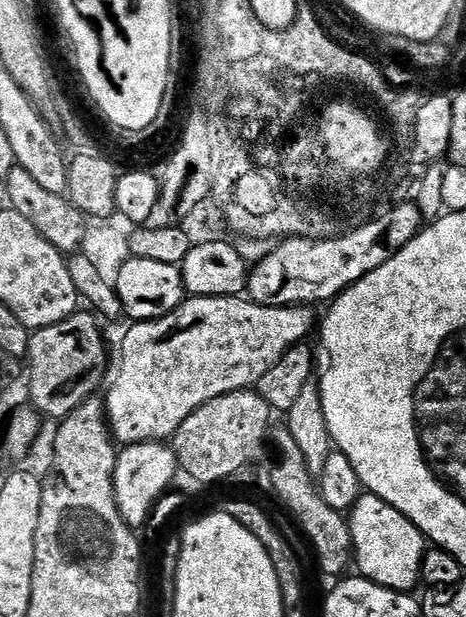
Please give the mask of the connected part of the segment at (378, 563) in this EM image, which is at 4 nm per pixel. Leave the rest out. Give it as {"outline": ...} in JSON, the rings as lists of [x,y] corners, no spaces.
{"outline":[[[364,493],[359,497],[357,505],[348,512],[348,522],[354,542],[354,563],[356,571],[358,567],[357,574],[361,578],[370,579],[376,585],[393,591],[407,593],[413,592],[414,586],[419,586],[424,553],[428,550],[428,540],[420,533],[420,529],[416,529],[416,525],[412,525],[412,521],[408,521],[408,517],[404,517],[404,513],[392,509],[392,505],[388,505],[380,497]]]}

